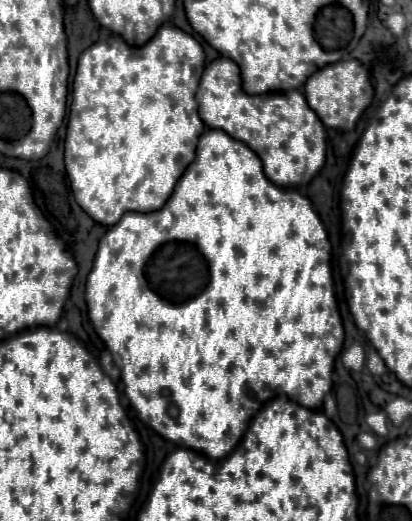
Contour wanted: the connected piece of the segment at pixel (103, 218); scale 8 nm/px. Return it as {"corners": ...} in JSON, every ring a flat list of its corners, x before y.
{"corners":[[167,25,141,49,133,49,121,37,113,35,83,51,73,79,65,137,65,169,75,201,93,221,115,225,125,211,151,213,165,205,177,179,193,161,203,131,203,121,199,119,195,103,203,63,205,53,199,41]]}

